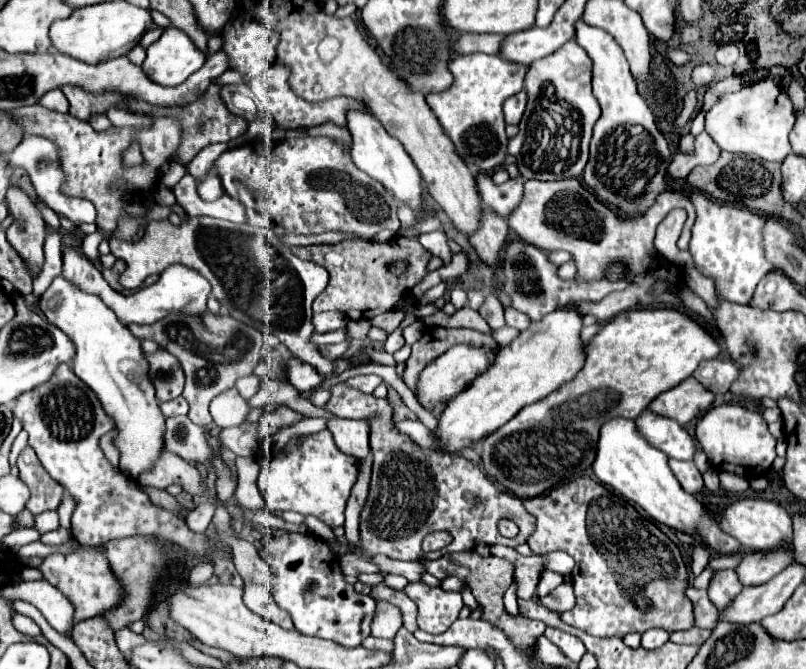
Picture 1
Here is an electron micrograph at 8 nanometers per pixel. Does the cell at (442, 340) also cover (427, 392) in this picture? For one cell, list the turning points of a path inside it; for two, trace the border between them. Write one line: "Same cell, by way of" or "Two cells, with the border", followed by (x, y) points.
Two cells, with the border (417, 397), (417, 385), (424, 368), (429, 367), (432, 362), (436, 361), (436, 358), (445, 355), (452, 346), (469, 346)

